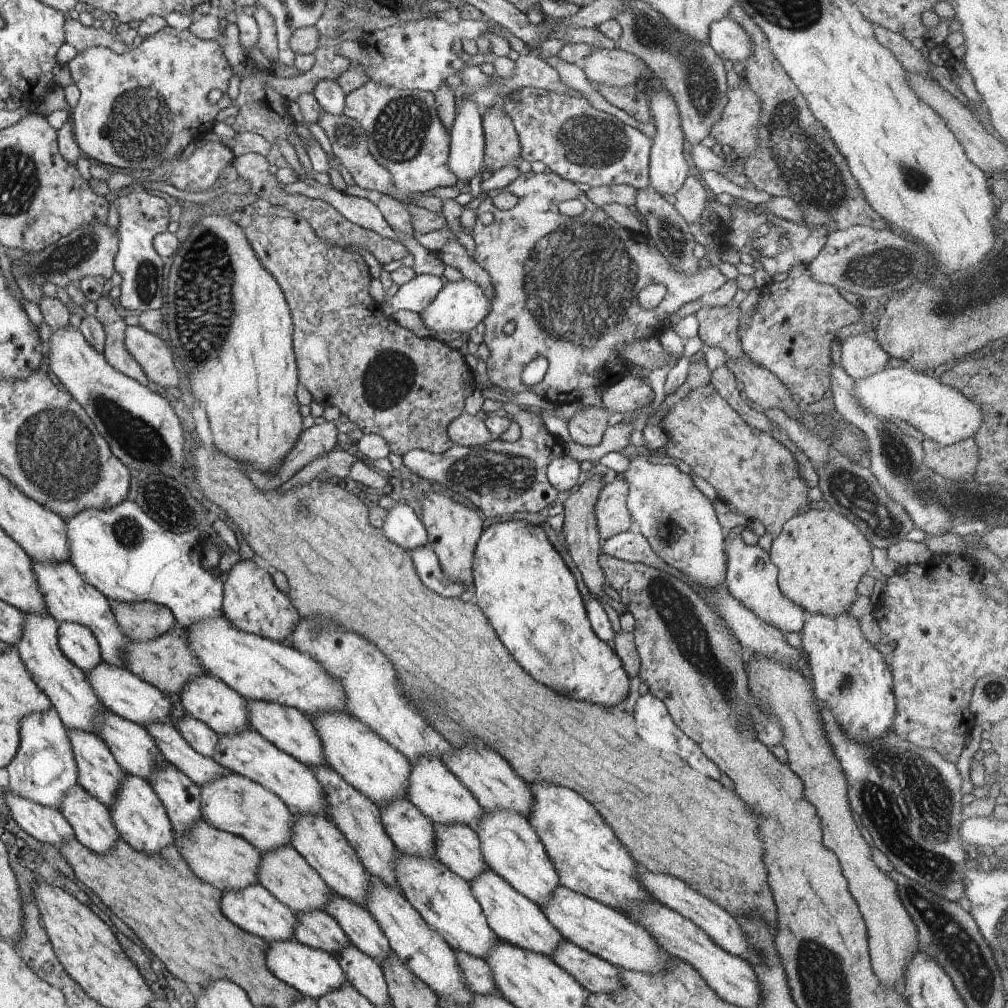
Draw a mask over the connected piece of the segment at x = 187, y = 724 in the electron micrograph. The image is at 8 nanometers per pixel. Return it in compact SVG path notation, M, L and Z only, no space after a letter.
M185 715L178 720L176 728L180 729L188 745L194 748L195 752L198 752L201 756L212 757L219 750L219 734L214 732L212 728L208 728L204 722Z

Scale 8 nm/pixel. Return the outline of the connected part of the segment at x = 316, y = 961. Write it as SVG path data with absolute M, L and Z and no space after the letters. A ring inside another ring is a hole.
M295 939L276 941L269 943L269 946L266 963L270 972L304 996L318 1000L334 990L340 990L340 986L348 982L344 970L333 954L316 950L316 948L308 948Z

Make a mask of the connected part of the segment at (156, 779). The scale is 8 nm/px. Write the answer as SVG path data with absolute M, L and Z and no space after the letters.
M164 761L152 772L150 784L162 798L175 834L186 836L196 820L202 820L200 788L172 763Z

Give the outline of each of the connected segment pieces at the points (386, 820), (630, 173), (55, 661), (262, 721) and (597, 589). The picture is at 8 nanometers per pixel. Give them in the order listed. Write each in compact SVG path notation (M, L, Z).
M396 798L379 810L386 833L398 852L416 858L437 856L434 824L407 798Z
M531 87L516 88L501 101L518 132L526 162L540 161L556 175L584 188L626 185L646 189L652 140L616 116L596 110L583 96Z
M44 614L44 616L25 615L27 616L27 626L24 636L15 648L22 654L31 677L50 698L56 713L62 718L63 724L68 730L82 730L82 732L96 734L96 728L100 728L100 716L104 716L104 712L108 712L108 708L91 688L87 674L74 662L68 660L66 654L59 648L59 623L49 614Z
M253 700L251 702L252 729L258 732L265 740L268 740L275 748L281 752L292 756L301 764L310 768L316 766L329 766L324 756L322 740L314 728L314 724L302 712L288 706L274 704L274 702L260 702Z
M588 475L590 478L588 478L588 480L586 480L576 492L572 492L563 503L563 535L564 538L566 538L566 542L568 542L568 551L572 556L572 560L574 561L576 568L580 571L580 574L582 574L582 578L584 579L584 583L586 583L586 587L588 587L590 594L593 594L595 599L606 599L604 594L604 585L606 584L605 575L599 564L599 557L602 554L600 551L602 541L600 539L600 534L598 533L595 516L595 507L600 492L605 486L605 479L599 475Z

